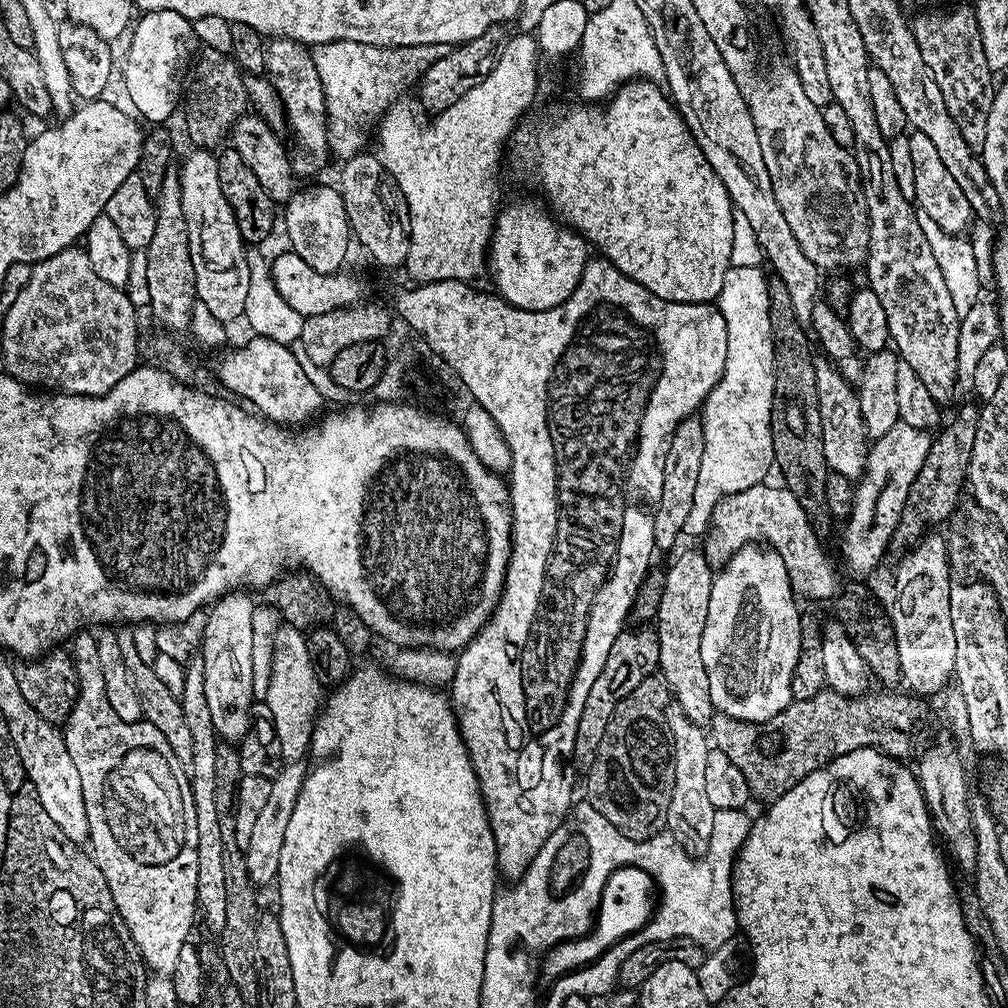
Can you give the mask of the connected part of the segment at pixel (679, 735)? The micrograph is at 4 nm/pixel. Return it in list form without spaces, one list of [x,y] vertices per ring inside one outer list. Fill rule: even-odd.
[[[675,706],[668,711],[668,735],[672,745],[672,769],[674,786],[670,794],[667,831],[676,837],[676,841],[689,854],[703,854],[714,834],[717,808],[710,806],[710,797],[706,794],[706,754],[710,747],[709,737],[699,724],[690,722],[686,714]]]

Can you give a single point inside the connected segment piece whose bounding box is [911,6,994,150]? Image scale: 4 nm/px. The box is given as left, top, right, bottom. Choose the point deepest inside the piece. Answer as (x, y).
(950, 40)

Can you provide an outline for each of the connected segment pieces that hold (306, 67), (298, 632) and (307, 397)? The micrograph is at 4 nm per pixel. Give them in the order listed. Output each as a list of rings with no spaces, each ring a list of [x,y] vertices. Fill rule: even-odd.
[[[272,38],[267,41],[266,66],[264,72],[267,79],[272,83],[274,90],[280,96],[284,105],[287,131],[292,131],[292,138],[296,142],[296,149],[291,149],[290,165],[297,177],[312,176],[324,164],[324,155],[329,155],[328,147],[328,115],[324,112],[324,87],[320,81],[320,75],[316,69],[316,61],[310,55],[305,45],[299,44],[296,40],[285,40],[283,38]]]
[[[281,625],[280,629],[278,629],[278,631],[276,631],[274,635],[274,654],[272,655],[271,662],[271,680],[270,686],[267,687],[267,694],[264,697],[264,703],[266,703],[268,706],[266,710],[268,715],[274,722],[275,729],[278,733],[278,742],[281,743],[283,758],[287,763],[299,763],[300,761],[303,761],[305,759],[303,757],[304,754],[306,756],[309,753],[312,743],[313,726],[316,723],[316,717],[322,704],[322,696],[320,700],[320,691],[322,691],[322,685],[320,683],[320,680],[316,676],[315,663],[310,658],[307,637],[303,634],[303,631],[301,629],[295,628],[292,625]]]
[[[251,337],[244,346],[226,353],[218,364],[218,378],[232,393],[250,402],[253,409],[267,420],[285,426],[300,426],[322,406],[324,400],[304,370],[303,361],[289,345],[264,337]]]

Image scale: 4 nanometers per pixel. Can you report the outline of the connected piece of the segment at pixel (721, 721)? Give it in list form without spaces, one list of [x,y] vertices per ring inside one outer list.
[[[822,690],[814,694],[814,698],[793,700],[786,710],[761,724],[716,714],[710,725],[711,743],[742,770],[749,793],[763,802],[782,798],[782,794],[798,786],[802,778],[854,750],[878,748],[887,756],[904,758],[912,748],[912,735],[904,704],[896,704],[896,700],[880,700],[880,690],[862,696],[843,696]]]

